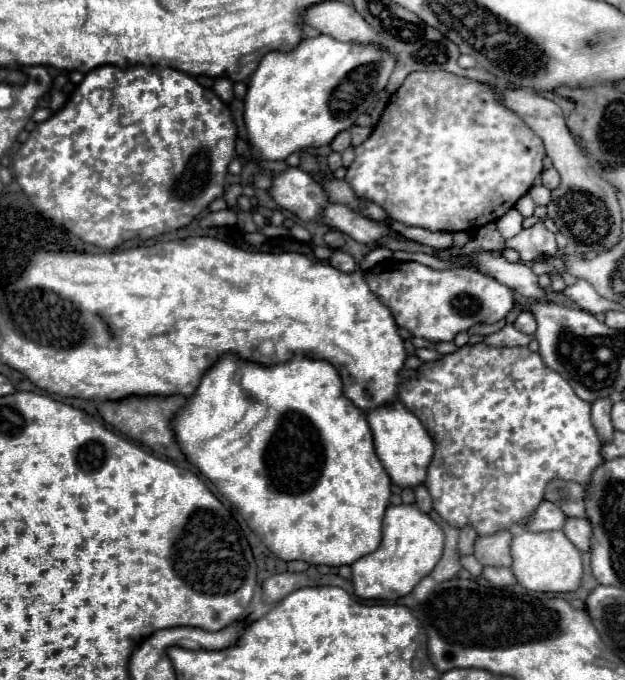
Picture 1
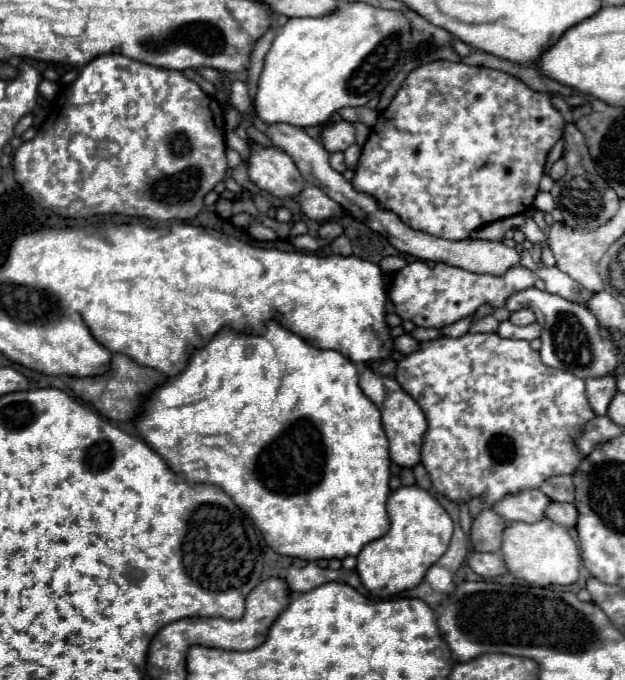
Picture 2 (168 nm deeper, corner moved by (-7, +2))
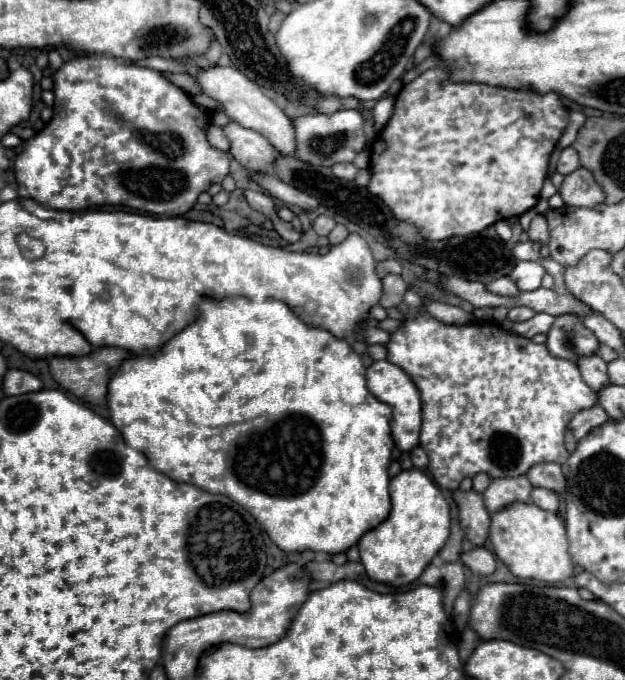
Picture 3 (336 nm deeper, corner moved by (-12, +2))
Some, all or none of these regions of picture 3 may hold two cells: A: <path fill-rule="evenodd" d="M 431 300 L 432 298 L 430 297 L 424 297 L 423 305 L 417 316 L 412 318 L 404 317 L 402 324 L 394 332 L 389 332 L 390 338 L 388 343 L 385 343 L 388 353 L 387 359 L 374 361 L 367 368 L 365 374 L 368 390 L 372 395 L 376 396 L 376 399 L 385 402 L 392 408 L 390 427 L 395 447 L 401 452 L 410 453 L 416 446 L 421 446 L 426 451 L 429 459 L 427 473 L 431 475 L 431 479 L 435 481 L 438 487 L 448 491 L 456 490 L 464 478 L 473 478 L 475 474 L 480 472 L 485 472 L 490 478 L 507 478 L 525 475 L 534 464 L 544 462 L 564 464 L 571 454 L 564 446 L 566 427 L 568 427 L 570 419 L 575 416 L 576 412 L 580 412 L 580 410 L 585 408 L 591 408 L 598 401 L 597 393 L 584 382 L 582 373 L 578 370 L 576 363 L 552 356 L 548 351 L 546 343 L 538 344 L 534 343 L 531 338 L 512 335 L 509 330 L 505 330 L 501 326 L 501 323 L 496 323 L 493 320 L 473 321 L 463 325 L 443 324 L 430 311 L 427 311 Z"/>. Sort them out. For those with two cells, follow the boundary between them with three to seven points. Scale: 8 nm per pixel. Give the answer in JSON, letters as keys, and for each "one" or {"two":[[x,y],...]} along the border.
{"A":{"two":[[387,359],[399,365],[409,375],[419,391],[421,402],[419,444]]}}

